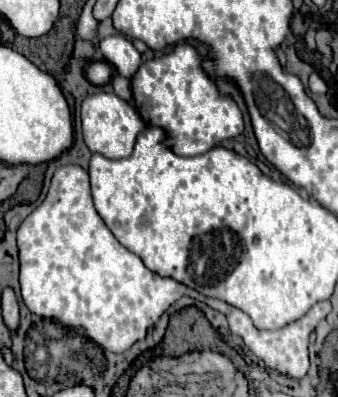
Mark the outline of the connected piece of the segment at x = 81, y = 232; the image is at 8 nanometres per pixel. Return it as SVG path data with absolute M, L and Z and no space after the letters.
M61 166L53 174L45 200L21 222L17 230L17 246L21 296L29 312L57 320L65 326L83 328L93 342L109 352L125 352L135 342L145 340L145 332L157 324L169 306L173 306L181 296L191 294L187 286L151 272L137 254L117 242L93 206L89 174L81 166Z

